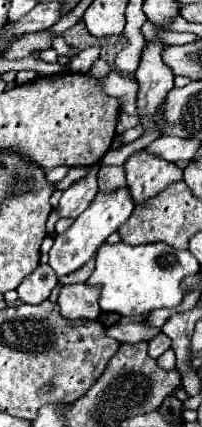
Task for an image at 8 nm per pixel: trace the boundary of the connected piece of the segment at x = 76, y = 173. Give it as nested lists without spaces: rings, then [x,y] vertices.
[[[71,167],[68,174],[60,182],[55,183],[57,189],[64,191],[72,183],[83,178],[89,172],[89,167]]]

